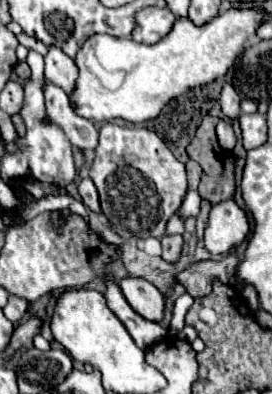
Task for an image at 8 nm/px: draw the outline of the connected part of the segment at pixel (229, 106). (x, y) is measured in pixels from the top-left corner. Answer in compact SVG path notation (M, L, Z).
M224 83L222 91L220 91L220 105L228 119L236 119L240 115L240 97L230 83Z

